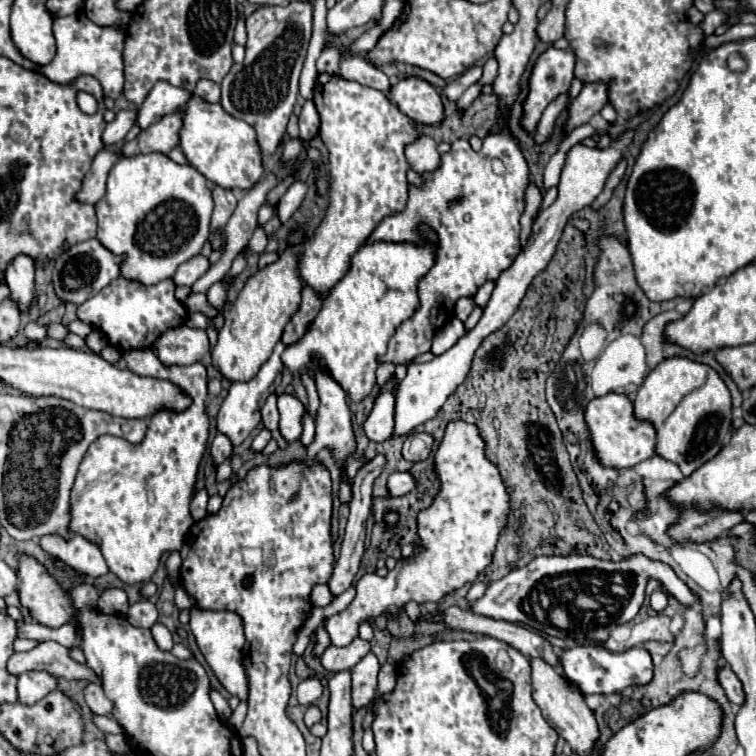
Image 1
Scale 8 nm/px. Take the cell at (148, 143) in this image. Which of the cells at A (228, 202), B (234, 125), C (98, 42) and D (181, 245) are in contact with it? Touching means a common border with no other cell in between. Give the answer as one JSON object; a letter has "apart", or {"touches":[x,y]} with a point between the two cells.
{"A":"apart","B":{"touches":[181,126]},"C":"apart","D":{"touches":[146,153]}}

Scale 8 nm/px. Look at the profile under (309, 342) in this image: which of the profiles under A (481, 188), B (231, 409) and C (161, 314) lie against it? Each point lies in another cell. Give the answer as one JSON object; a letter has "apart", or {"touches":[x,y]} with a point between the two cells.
{"A":{"touches":[419,278]},"B":{"touches":[281,358]},"C":"apart"}

